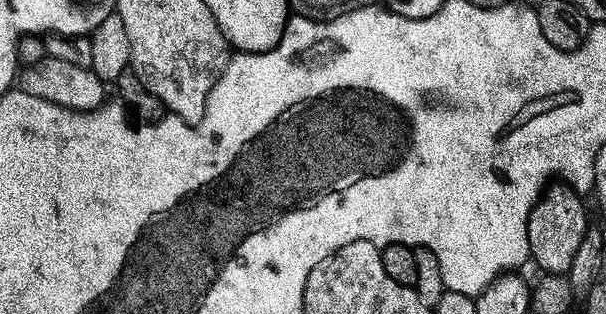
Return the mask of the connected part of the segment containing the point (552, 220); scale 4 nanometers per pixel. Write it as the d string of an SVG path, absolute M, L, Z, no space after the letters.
M551 183L539 196L539 201L529 211L527 234L529 235L530 260L540 265L543 273L567 275L577 247L581 244L589 226L584 198L566 183Z

